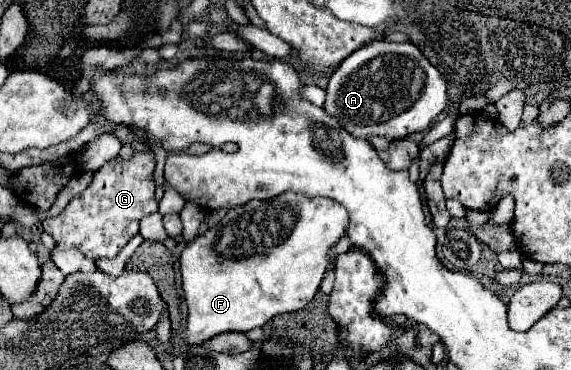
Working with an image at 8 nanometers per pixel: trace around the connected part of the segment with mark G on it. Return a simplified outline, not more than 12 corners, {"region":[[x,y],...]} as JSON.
{"region":[[154,152],[108,160],[62,214],[62,246],[114,258],[158,210]]}

